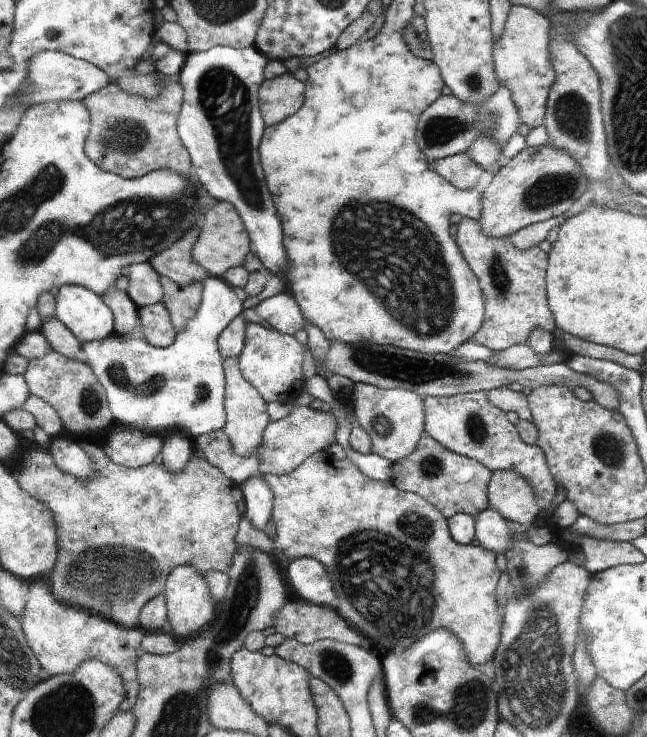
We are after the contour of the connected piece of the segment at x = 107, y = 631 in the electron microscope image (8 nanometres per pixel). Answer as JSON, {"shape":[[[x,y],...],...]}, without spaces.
{"shape":[[[50,574],[34,581],[31,588],[31,599],[28,601],[28,610],[23,614],[22,621],[31,647],[39,656],[43,668],[48,671],[50,676],[75,673],[84,660],[98,659],[112,665],[112,668],[115,668],[121,674],[127,691],[127,698],[136,699],[140,690],[139,680],[136,680],[136,660],[138,660],[140,642],[143,642],[146,636],[146,632],[142,627],[136,625],[128,628],[98,613],[61,601],[55,595],[55,590],[50,582]]]}

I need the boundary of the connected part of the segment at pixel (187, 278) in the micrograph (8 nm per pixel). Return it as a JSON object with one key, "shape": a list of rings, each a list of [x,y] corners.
{"shape":[[[200,226],[191,230],[172,247],[159,252],[148,262],[156,269],[160,276],[175,281],[181,287],[190,287],[195,283],[202,283],[210,277],[209,272],[199,265],[193,256],[193,248],[199,240]]]}

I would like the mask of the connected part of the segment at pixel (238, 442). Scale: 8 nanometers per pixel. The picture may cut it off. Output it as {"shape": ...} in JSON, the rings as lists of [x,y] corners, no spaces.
{"shape":[[[238,358],[223,359],[223,368],[226,370],[226,411],[223,431],[227,434],[232,448],[243,457],[257,453],[257,448],[263,439],[263,432],[270,423],[271,415],[268,410],[268,402],[263,399],[260,392],[249,381],[246,381],[240,373]]]}

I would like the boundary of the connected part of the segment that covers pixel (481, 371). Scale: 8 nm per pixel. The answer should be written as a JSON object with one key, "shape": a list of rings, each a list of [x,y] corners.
{"shape":[[[329,340],[331,346],[326,356],[316,359],[317,374],[325,378],[329,374],[342,375],[354,383],[366,383],[379,389],[408,389],[421,397],[449,397],[460,393],[491,391],[518,382],[528,388],[548,385],[568,385],[571,389],[584,386],[593,394],[593,400],[604,408],[617,409],[620,404],[619,390],[609,382],[574,372],[566,362],[540,365],[527,369],[509,369],[493,365],[488,361],[465,361],[450,353],[426,354],[409,351],[392,345],[378,345],[366,340],[358,343],[340,343]]]}

